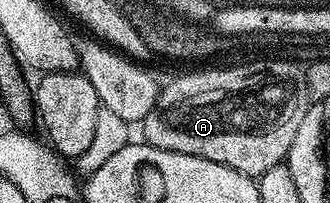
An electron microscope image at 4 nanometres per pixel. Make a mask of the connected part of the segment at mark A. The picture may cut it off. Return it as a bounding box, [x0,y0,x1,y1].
[143,61,311,179]

